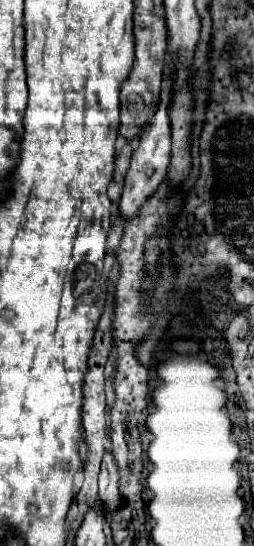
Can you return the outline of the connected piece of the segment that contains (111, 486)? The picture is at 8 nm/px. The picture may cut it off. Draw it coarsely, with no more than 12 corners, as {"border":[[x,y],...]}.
{"border":[[105,451],[99,473],[99,503],[119,507],[119,469]]}

